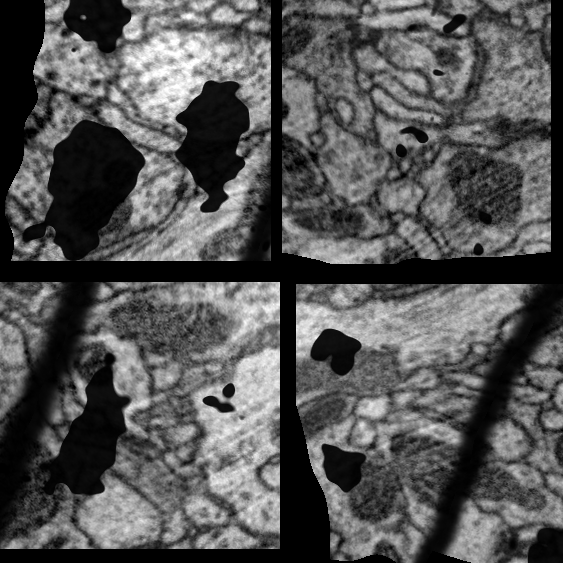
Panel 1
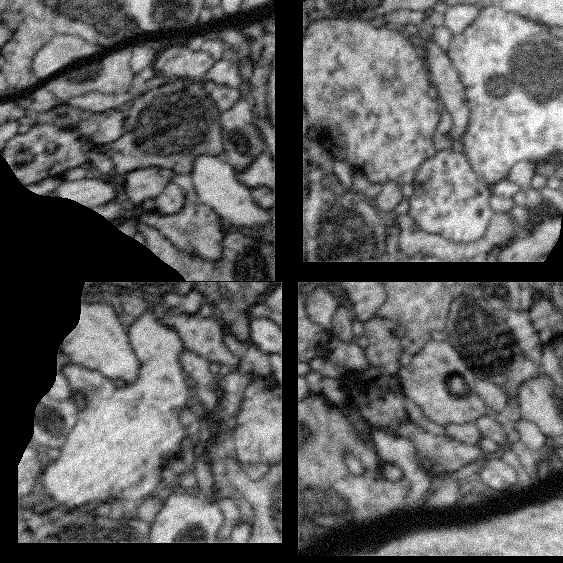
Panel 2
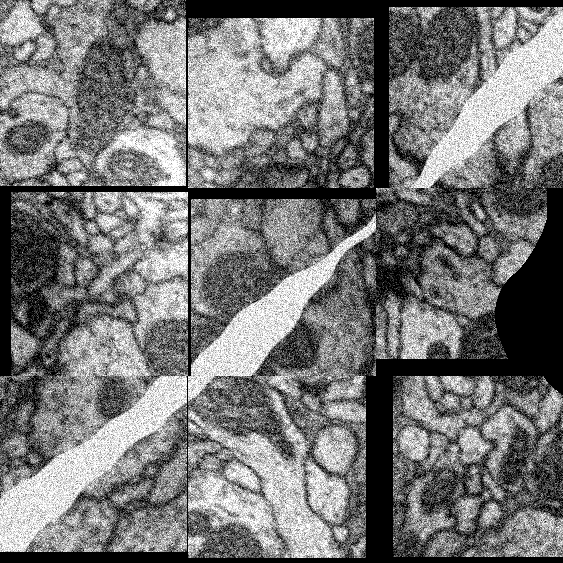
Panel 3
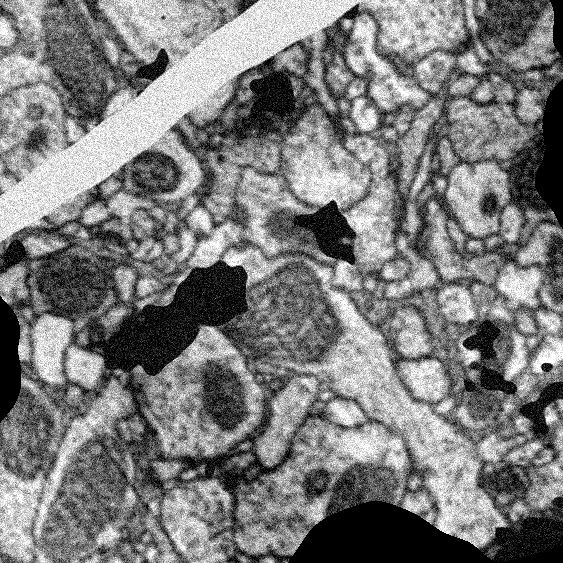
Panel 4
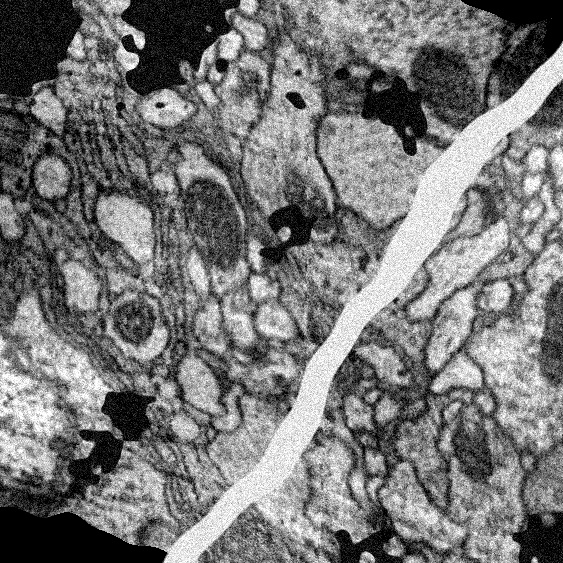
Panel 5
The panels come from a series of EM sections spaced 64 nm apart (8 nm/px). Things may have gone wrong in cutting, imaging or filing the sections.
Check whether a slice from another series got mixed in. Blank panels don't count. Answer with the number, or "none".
5

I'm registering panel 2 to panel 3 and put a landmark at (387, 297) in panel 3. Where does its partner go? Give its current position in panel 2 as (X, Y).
(389, 392)

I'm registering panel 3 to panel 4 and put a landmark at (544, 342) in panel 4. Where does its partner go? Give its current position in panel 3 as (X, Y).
(484, 504)

